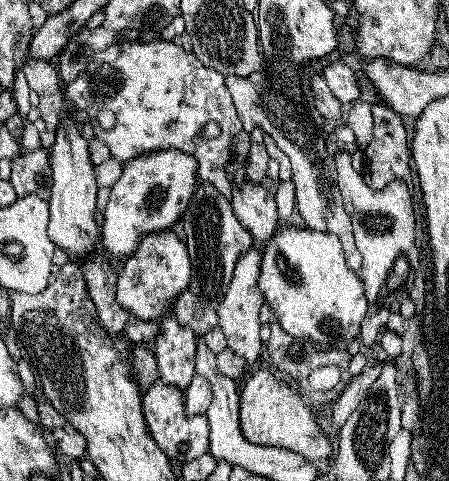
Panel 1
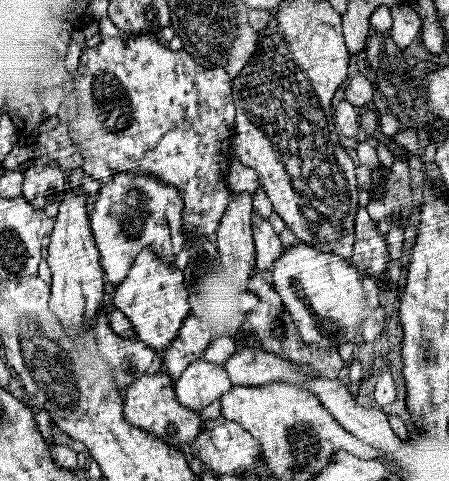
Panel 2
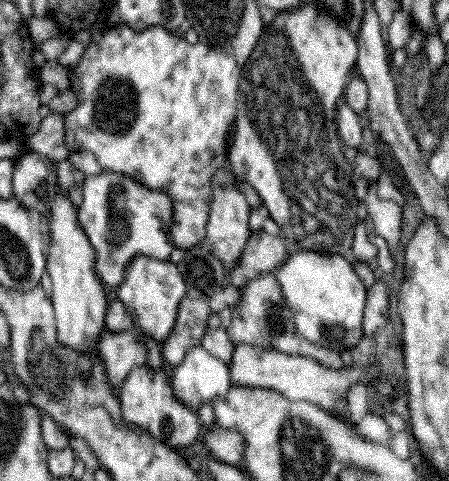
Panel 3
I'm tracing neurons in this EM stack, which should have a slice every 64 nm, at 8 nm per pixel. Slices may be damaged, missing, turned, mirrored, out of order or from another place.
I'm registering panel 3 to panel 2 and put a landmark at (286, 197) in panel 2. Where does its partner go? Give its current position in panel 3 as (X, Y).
(284, 203)

